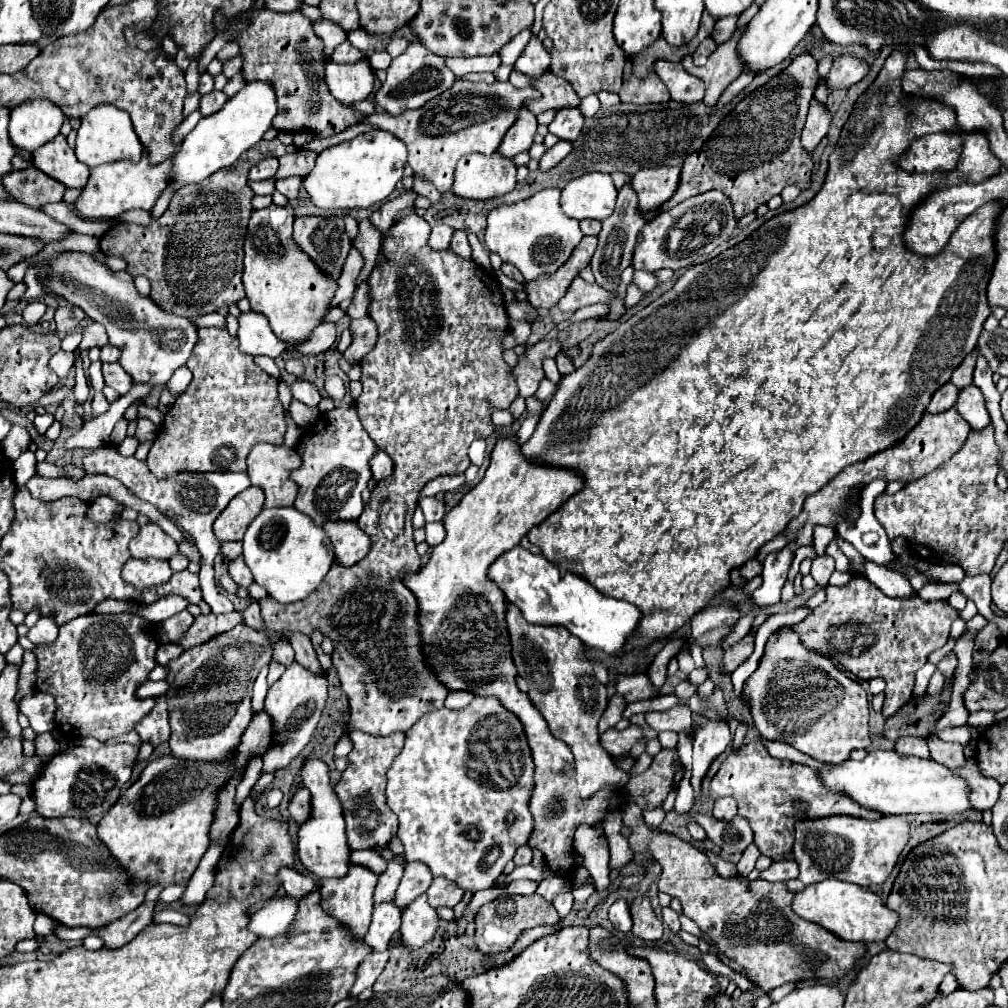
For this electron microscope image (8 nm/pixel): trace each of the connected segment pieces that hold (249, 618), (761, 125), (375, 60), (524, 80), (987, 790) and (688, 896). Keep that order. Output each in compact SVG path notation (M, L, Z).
M253 600L247 610L243 610L243 616L245 616L245 624L249 624L251 628L261 628L263 620L259 614L259 602L257 600Z
M803 52L795 56L773 80L769 80L769 92L759 88L753 94L747 94L733 112L721 120L713 136L705 142L705 148L685 158L679 190L661 210L669 210L675 204L707 190L721 190L731 198L735 218L741 218L757 210L759 204L767 202L775 194L781 194L785 186L795 184L799 188L809 188L813 162L811 154L803 150L799 138L817 80L817 60Z
M377 52L377 54L373 54L371 58L369 58L369 62L371 62L371 66L375 68L375 70L387 70L389 68L389 64L391 64L391 56L387 54L387 52Z
M513 70L511 76L509 76L509 82L517 88L535 88L541 92L541 98L539 100L531 100L529 102L529 108L531 112L535 114L541 114L549 108L553 110L561 110L561 108L571 108L571 106L579 106L581 98L573 92L573 88L569 86L567 80L561 80L559 76L553 76L551 72L549 74L543 74L539 78L531 78L523 72L517 72Z
M967 758L965 766L955 768L953 774L961 776L969 784L969 802L975 810L987 810L997 802L1001 784L993 778L981 776L981 772L977 772L977 760L975 758Z
M627 802L623 806L623 824L629 828L629 846L635 852L649 852L663 868L661 878L659 878L659 890L671 896L677 896L683 906L683 914L691 918L703 934L707 934L715 946L719 948L721 954L725 954L729 960L737 962L745 972L747 978L769 992L771 988L783 986L787 982L799 982L799 980L839 980L847 976L865 956L865 944L853 944L847 940L841 940L833 936L829 930L821 928L819 924L807 922L799 918L791 910L791 898L793 894L785 888L785 884L769 884L767 880L747 880L743 876L733 876L733 878L723 878L715 872L711 866L709 858L699 852L693 844L683 842L681 838L667 834L659 828L649 828L643 810L635 802Z

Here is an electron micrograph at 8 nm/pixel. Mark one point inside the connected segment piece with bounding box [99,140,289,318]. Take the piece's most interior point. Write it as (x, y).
(193, 255)

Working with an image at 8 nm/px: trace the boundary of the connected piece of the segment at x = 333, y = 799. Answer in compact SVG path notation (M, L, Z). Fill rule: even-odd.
M307 758L303 768L301 768L301 778L303 778L303 786L307 786L309 792L313 794L313 800L311 800L313 810L311 810L309 820L299 830L297 856L309 872L313 872L321 878L345 876L351 850L349 850L347 838L345 838L345 822L343 822L343 814L341 814L341 804L339 804L339 798L329 784L327 764L321 762L319 758Z

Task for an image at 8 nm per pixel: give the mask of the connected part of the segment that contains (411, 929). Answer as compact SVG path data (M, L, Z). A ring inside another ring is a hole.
M421 894L405 912L401 912L403 924L401 924L401 934L403 942L411 948L423 946L427 940L433 938L437 930L437 912L427 904L427 894Z

